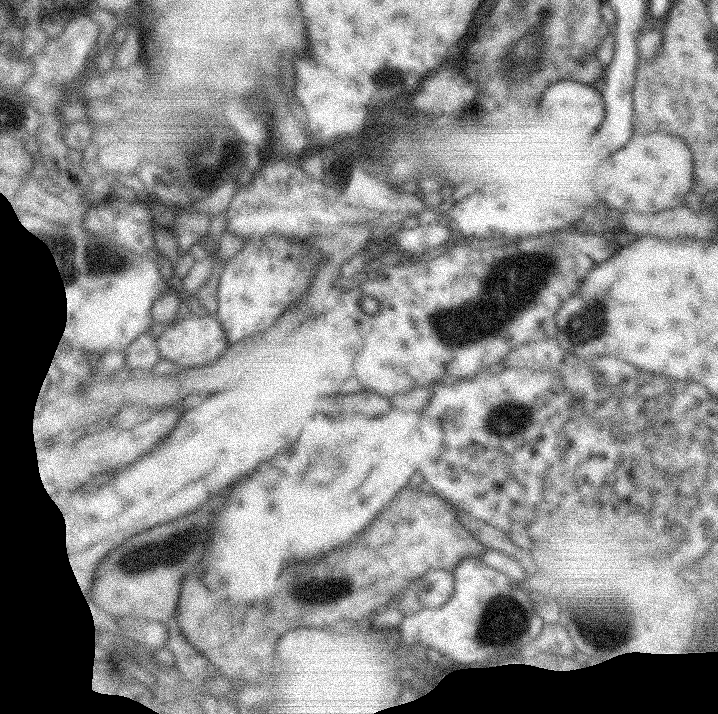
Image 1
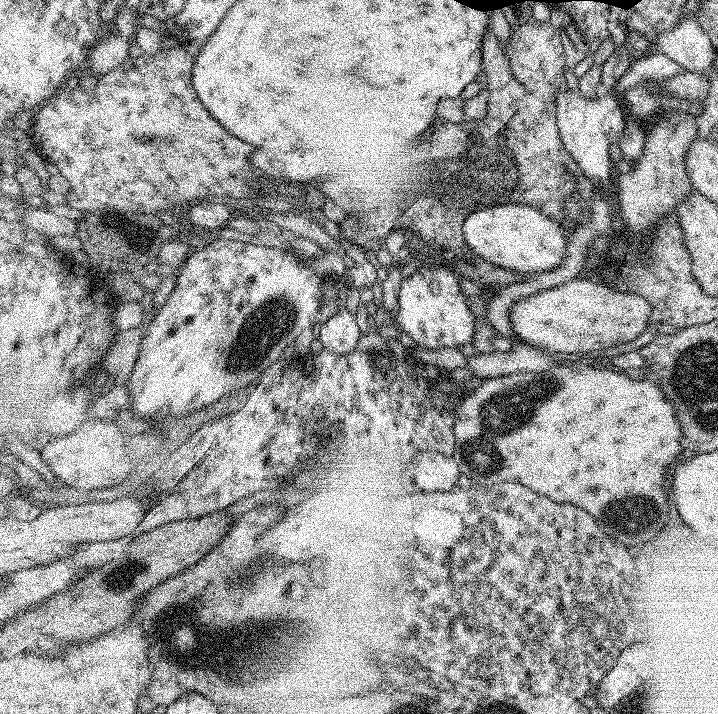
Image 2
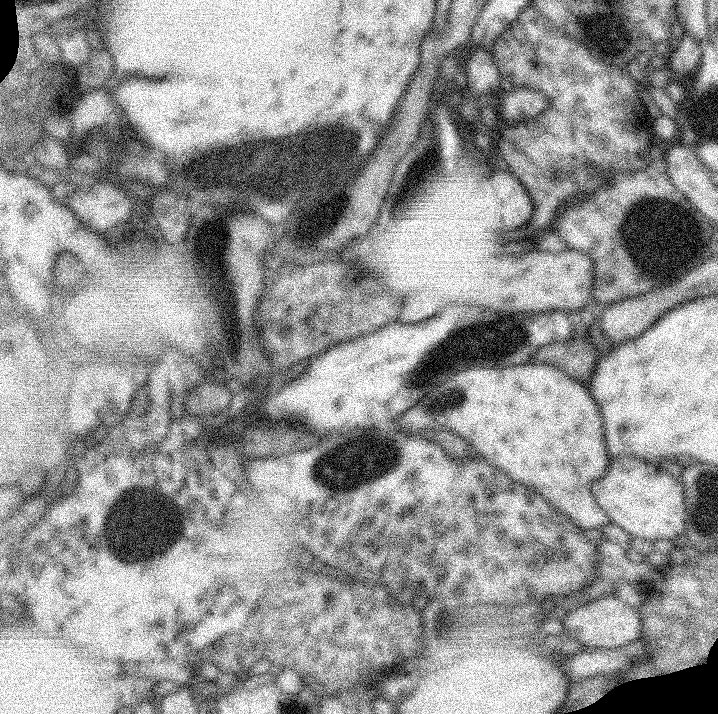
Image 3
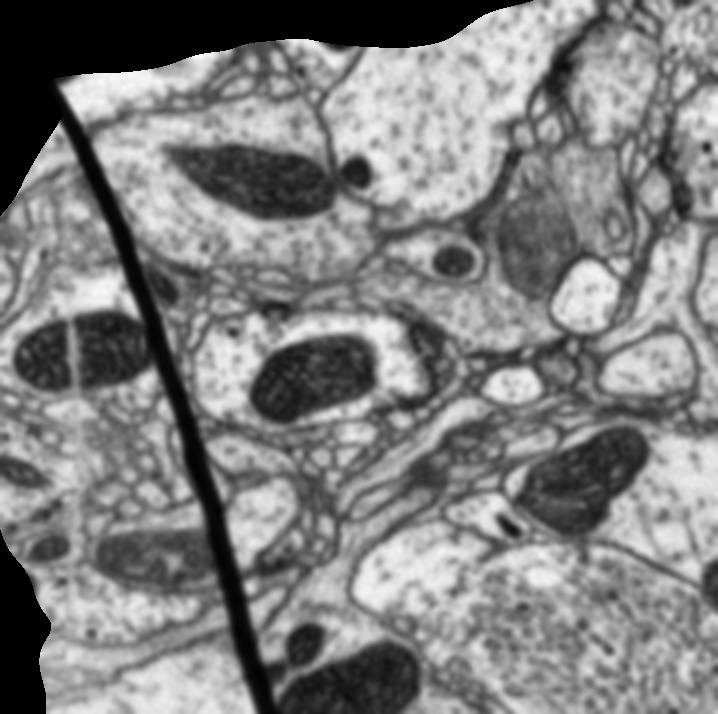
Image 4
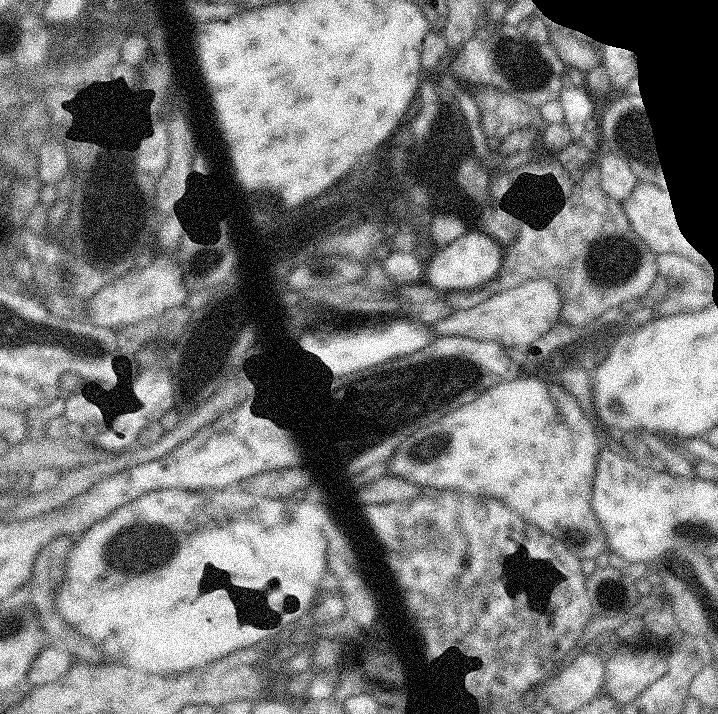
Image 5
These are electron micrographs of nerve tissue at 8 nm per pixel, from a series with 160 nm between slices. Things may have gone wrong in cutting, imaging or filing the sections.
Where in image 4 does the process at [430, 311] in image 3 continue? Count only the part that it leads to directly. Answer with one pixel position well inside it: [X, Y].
[516, 385]

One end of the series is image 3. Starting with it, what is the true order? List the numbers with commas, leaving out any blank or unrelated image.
3, 5, 1, 2, 4

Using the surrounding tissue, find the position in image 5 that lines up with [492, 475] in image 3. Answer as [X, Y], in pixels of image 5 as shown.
[476, 540]

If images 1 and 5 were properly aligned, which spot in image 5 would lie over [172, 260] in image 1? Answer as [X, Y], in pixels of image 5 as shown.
[73, 331]

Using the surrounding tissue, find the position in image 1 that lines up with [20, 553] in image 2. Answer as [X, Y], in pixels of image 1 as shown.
[132, 463]

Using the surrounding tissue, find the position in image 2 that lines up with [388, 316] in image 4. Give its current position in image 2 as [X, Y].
[320, 237]

